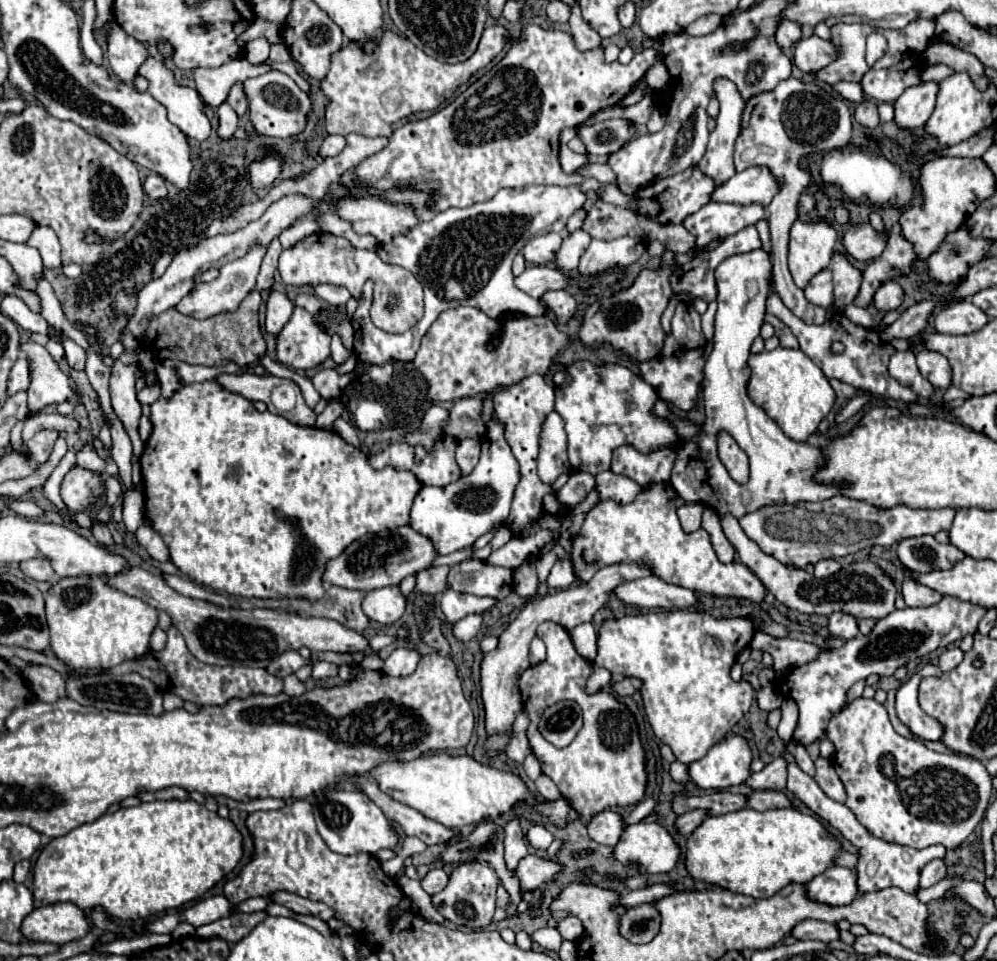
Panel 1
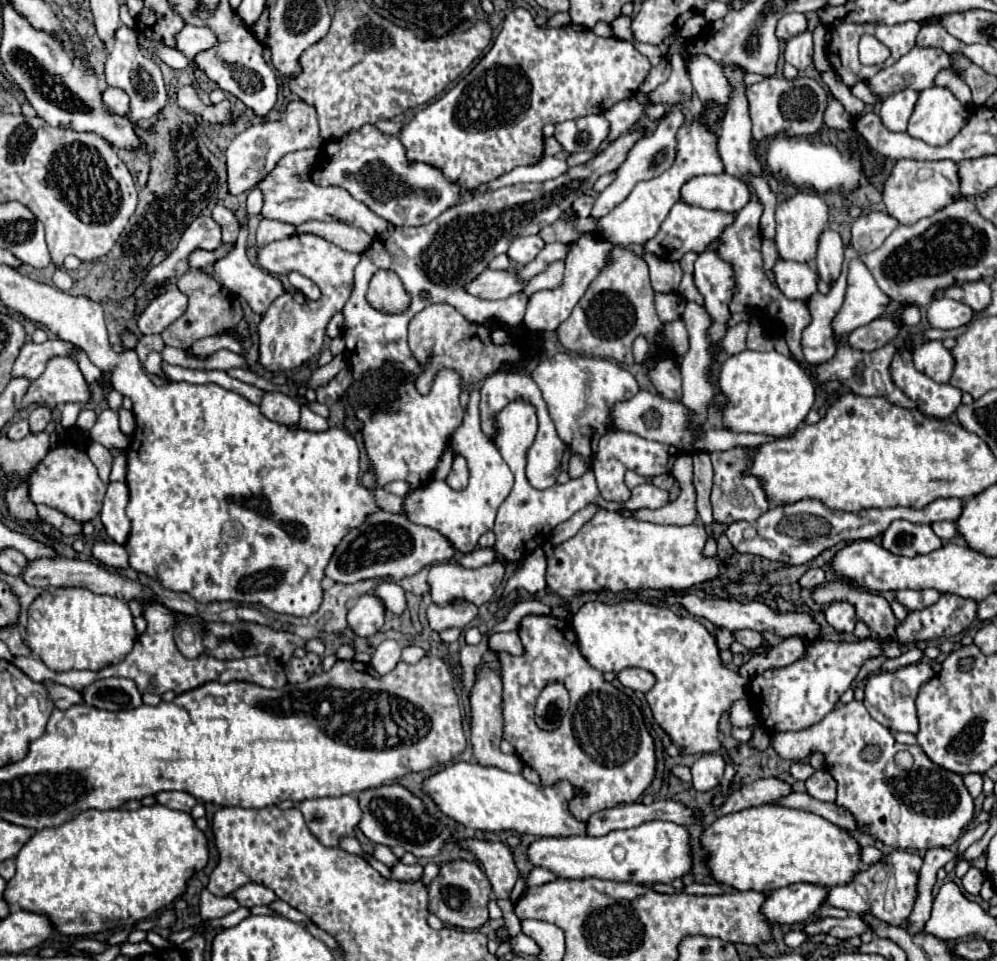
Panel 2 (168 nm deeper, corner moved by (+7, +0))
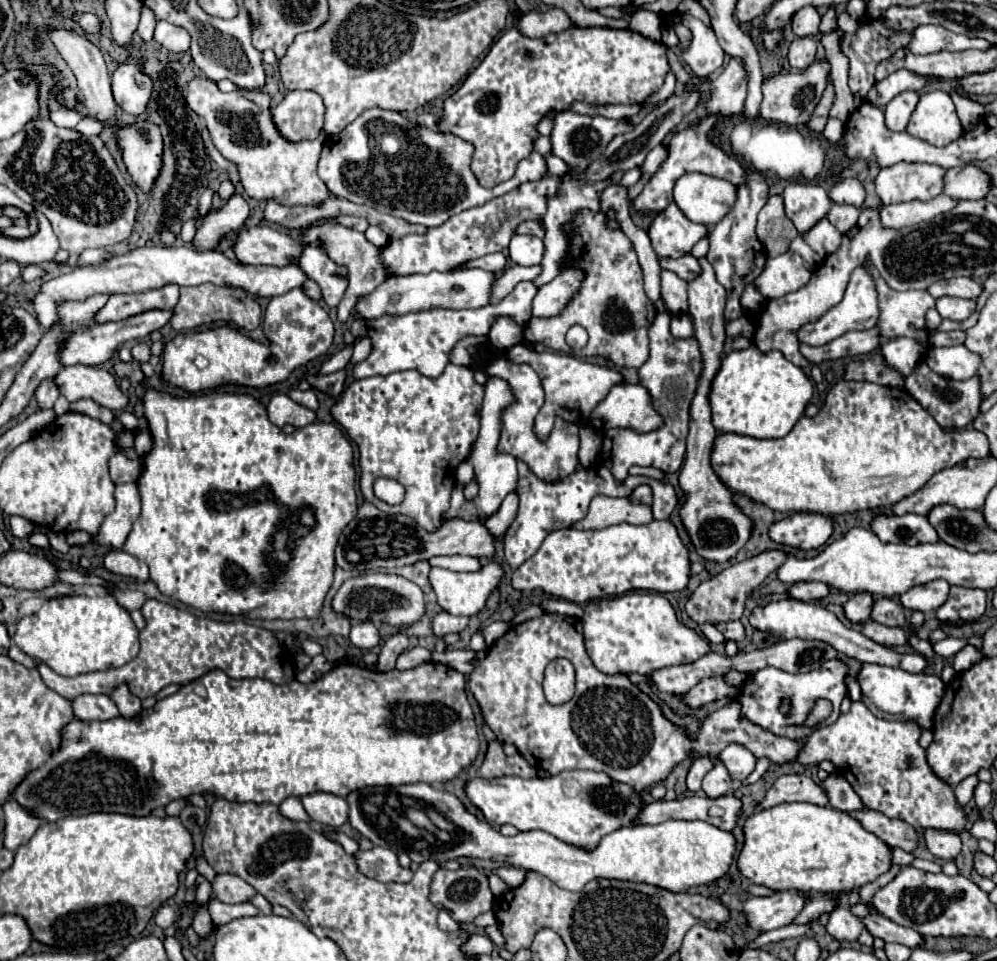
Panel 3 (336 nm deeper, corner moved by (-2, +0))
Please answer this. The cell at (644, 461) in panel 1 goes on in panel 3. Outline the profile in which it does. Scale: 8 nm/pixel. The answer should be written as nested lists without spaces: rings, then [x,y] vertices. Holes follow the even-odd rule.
[[[668,312],[657,314],[655,321],[649,326],[649,359],[643,363],[643,367],[637,371],[639,373],[639,383],[649,391],[651,403],[655,409],[659,409],[659,415],[663,417],[663,425],[657,431],[649,433],[637,433],[633,429],[609,429],[605,439],[605,445],[601,449],[603,465],[615,475],[617,481],[623,481],[629,473],[631,465],[651,465],[657,469],[663,469],[663,473],[675,473],[679,471],[683,457],[685,457],[685,439],[687,439],[687,425],[689,425],[689,405],[693,401],[695,389],[697,389],[697,379],[701,377],[701,349],[697,347],[697,339],[675,339],[669,331],[669,321],[671,316]]]

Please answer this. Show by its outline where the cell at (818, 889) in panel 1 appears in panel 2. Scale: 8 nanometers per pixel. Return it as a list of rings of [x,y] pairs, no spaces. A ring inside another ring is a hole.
[[[794,883],[776,891],[770,891],[762,913],[770,923],[804,923],[828,897],[828,887],[812,883]]]

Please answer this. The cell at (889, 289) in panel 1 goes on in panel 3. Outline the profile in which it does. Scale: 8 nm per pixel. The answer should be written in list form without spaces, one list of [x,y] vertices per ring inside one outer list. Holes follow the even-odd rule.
[[[857,267],[851,275],[851,281],[845,289],[843,301],[837,303],[837,307],[831,307],[821,319],[817,319],[815,323],[805,323],[803,327],[797,329],[797,337],[801,343],[809,343],[809,345],[825,345],[835,337],[841,337],[847,331],[861,331],[861,329],[871,329],[877,325],[877,317],[879,317],[879,305],[877,305],[877,291],[875,291],[875,283],[871,279],[871,275],[863,269]]]

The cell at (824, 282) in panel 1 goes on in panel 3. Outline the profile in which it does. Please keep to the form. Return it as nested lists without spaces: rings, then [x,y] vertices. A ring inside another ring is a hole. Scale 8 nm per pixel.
[[[783,253],[767,259],[761,275],[753,279],[755,289],[767,299],[779,299],[801,289],[811,279],[811,265],[797,253]]]

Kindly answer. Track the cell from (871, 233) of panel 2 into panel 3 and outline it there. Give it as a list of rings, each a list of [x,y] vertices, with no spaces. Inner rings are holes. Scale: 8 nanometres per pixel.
[[[937,195],[937,199],[931,199],[929,203],[909,201],[909,203],[887,205],[887,207],[881,207],[881,223],[891,229],[901,229],[907,225],[929,221],[945,211],[951,211],[955,205],[957,201],[949,199],[947,195]]]

